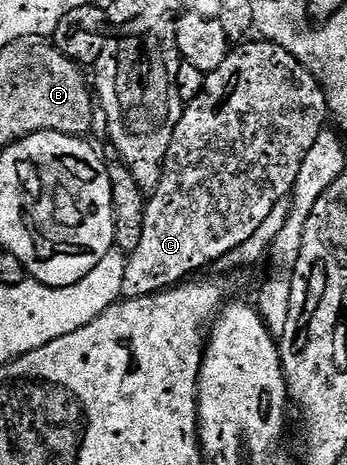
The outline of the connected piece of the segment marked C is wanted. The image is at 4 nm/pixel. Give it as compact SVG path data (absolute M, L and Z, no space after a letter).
M244 41L229 50L218 69L207 72L198 97L187 100L164 158L161 183L147 196L138 247L127 256L122 296L137 299L183 284L195 271L211 268L230 249L250 241L274 205L291 196L299 169L329 118L328 98L312 73L276 43Z

